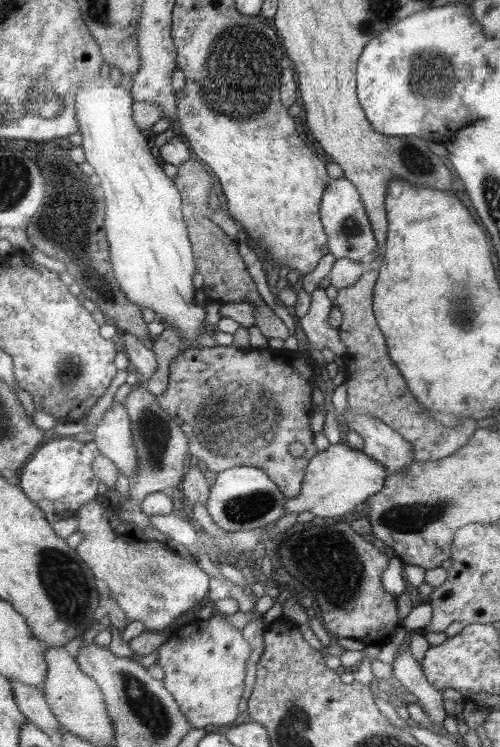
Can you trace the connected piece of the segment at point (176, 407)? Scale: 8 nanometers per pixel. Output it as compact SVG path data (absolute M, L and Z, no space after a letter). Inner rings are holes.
M233 346L201 347L199 349L183 349L179 355L171 360L168 366L167 386L165 392L161 396L156 396L155 402L159 403L161 410L169 415L170 419L174 419L189 440L188 453L191 454L193 461L198 463L203 469L211 470L211 472L221 472L235 466L253 466L260 467L262 471L277 485L277 489L283 493L287 500L295 498L303 489L303 480L305 469L308 462L317 454L317 442L313 442L313 438L317 438L317 434L313 434L311 430L311 416L313 416L313 390L317 390L317 374L313 373L313 367L317 366L313 359L307 358L307 355L301 351L289 351L285 349L272 349L269 346L265 348L249 348L239 349ZM293 442L299 442L305 448L304 452L297 457L293 454Z

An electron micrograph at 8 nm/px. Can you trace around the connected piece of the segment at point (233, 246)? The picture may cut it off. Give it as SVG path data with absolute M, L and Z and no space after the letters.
M193 158L182 162L176 168L177 173L172 182L180 191L183 219L187 224L188 237L193 242L193 256L196 258L198 273L204 279L199 288L203 300L219 304L225 302L249 302L249 304L253 304L254 324L259 332L266 339L280 338L284 341L289 335L287 328L257 293L255 284L245 270L241 256L237 253L237 242L229 239L217 225L207 218L209 193L212 192L213 188L211 176Z

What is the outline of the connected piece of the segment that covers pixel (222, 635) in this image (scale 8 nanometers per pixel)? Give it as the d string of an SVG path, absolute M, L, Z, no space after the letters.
M208 613L199 614L190 622L174 629L172 634L161 644L157 652L155 664L163 670L164 686L169 694L179 704L188 722L193 728L205 728L211 730L213 726L229 724L237 718L237 706L243 692L243 674L245 674L245 660L249 654L249 646L245 644L241 630L231 626L224 616L211 616Z

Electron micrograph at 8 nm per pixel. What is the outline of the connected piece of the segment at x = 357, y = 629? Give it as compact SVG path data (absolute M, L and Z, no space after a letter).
M347 523L313 526L291 536L287 534L283 540L277 540L279 564L313 592L326 632L336 638L359 640L364 646L380 647L387 642L400 627L395 598L381 585L381 573L390 559L355 534Z

